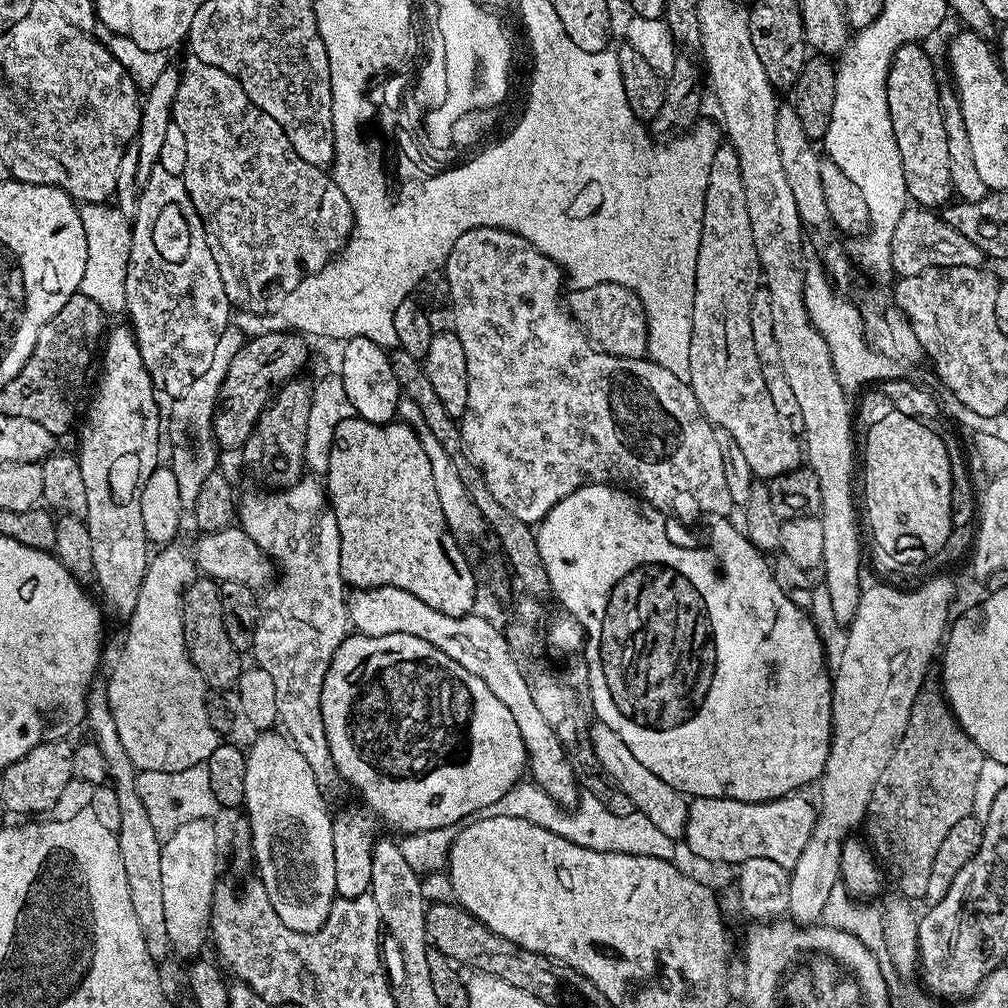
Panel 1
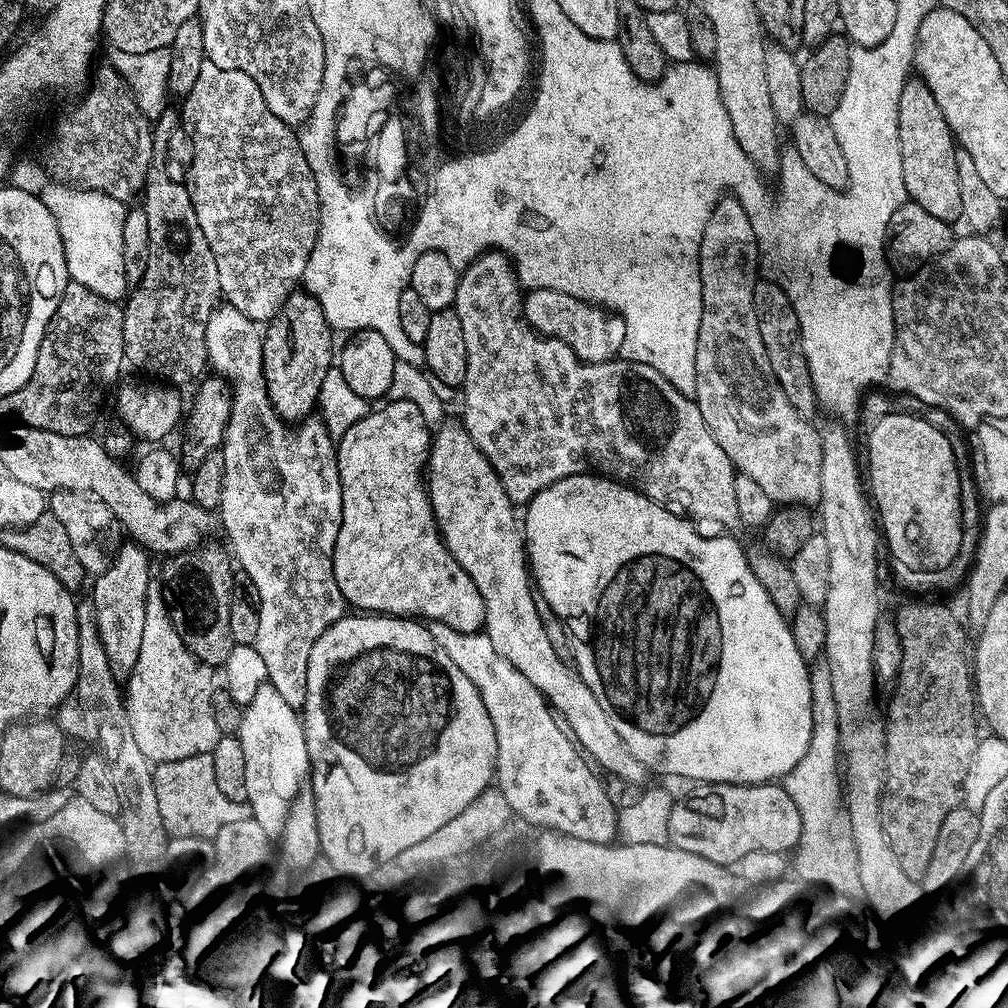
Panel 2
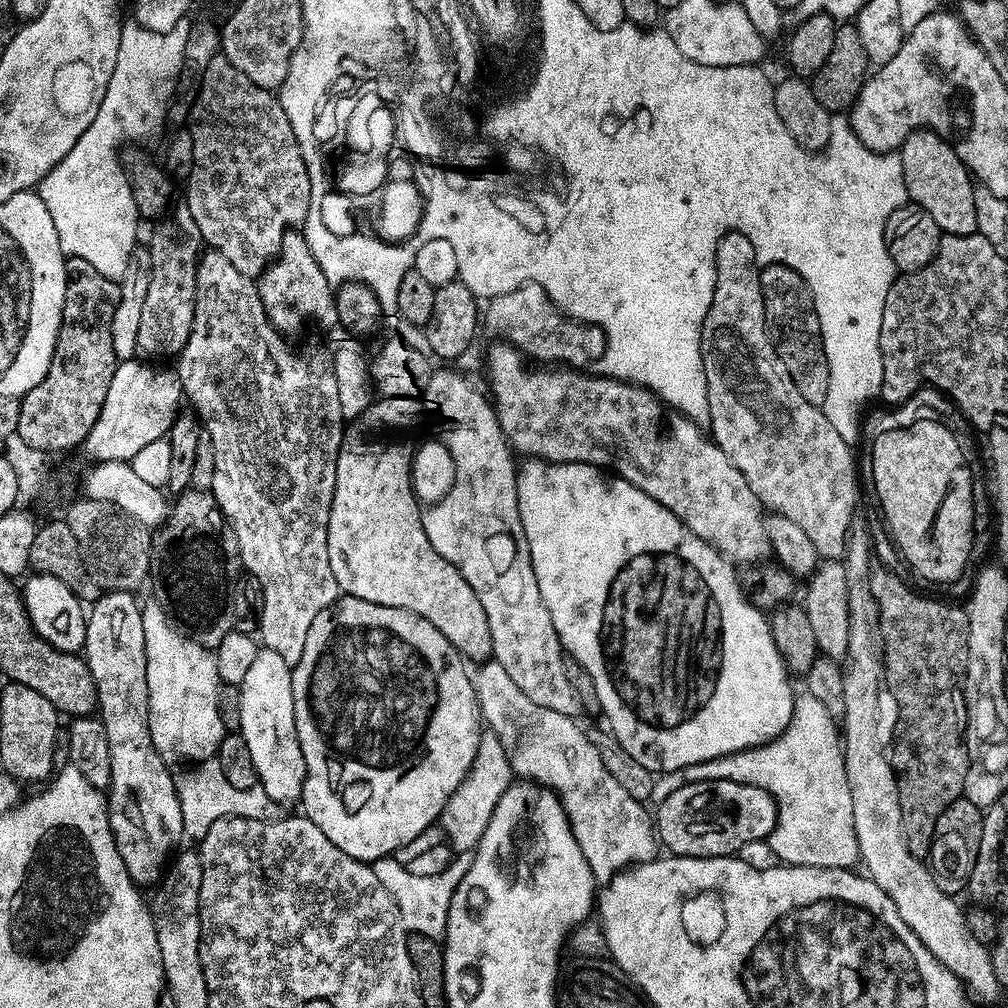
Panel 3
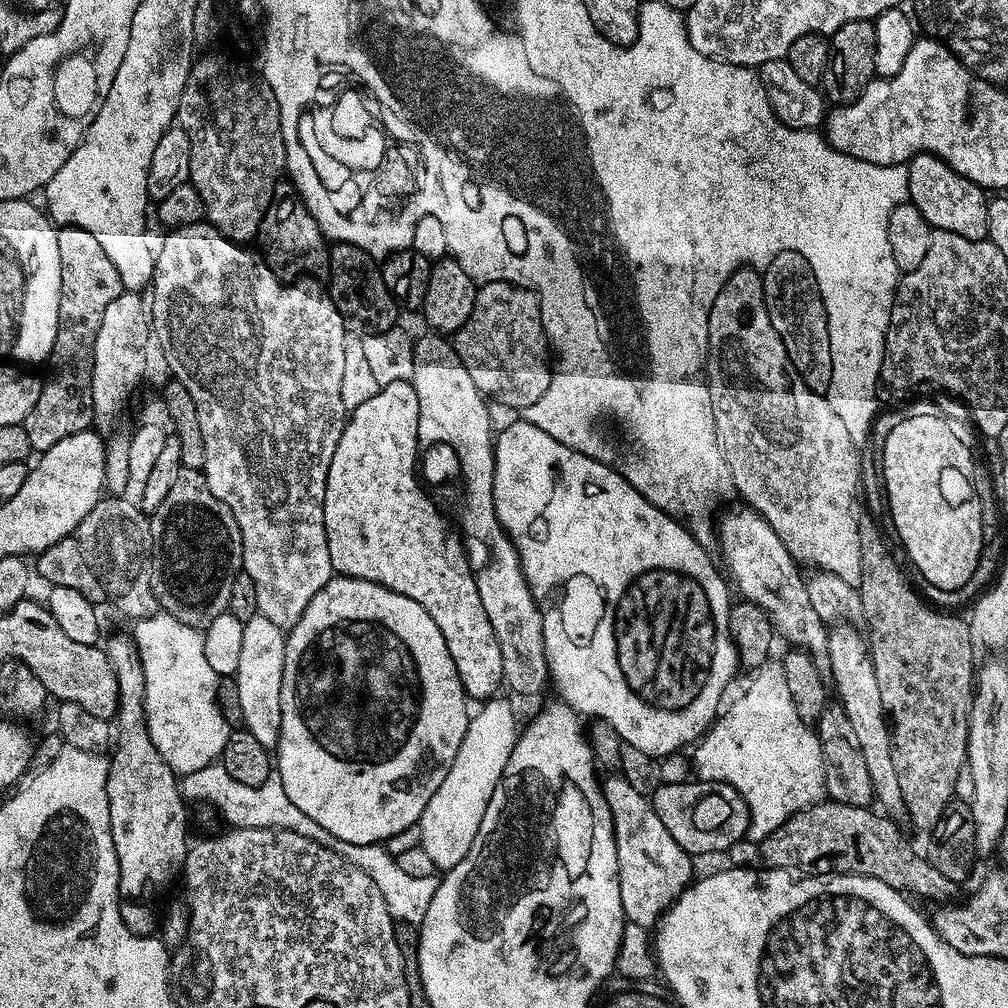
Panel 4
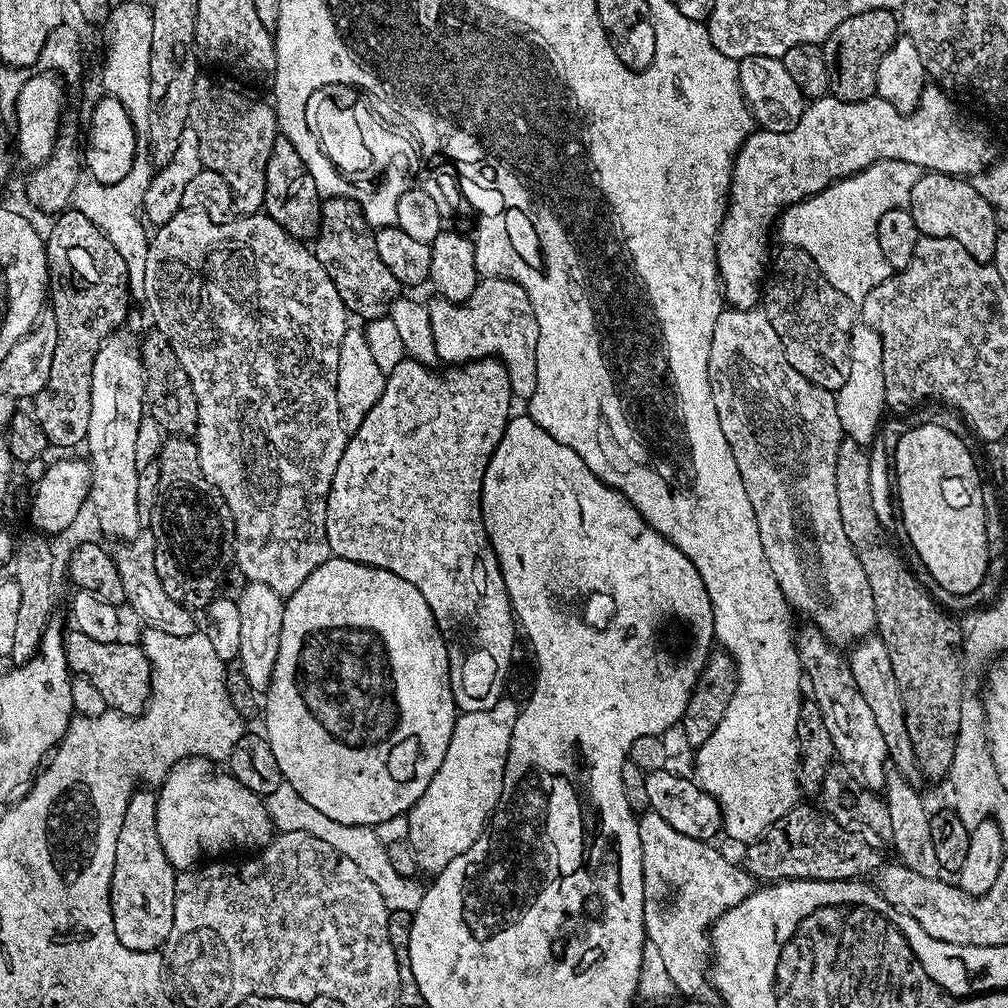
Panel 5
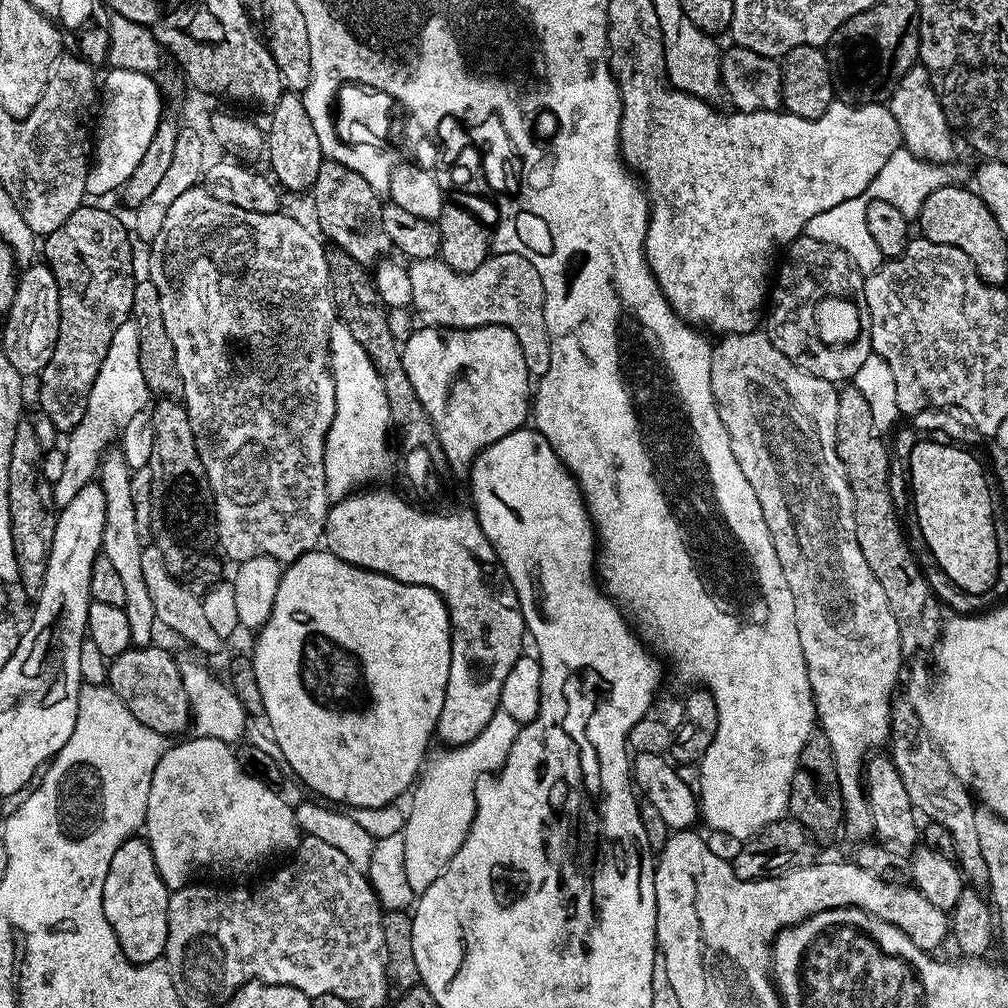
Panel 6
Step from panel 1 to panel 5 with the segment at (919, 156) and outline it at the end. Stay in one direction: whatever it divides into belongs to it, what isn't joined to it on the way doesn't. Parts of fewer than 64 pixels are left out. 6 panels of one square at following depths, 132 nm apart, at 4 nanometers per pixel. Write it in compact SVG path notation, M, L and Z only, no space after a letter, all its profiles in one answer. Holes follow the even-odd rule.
M925 171L914 182L914 190L910 194L907 207L921 236L937 236L938 238L954 238L978 262L990 264L994 258L994 242L998 225L998 213L986 198L982 198L968 178L951 176L945 172Z

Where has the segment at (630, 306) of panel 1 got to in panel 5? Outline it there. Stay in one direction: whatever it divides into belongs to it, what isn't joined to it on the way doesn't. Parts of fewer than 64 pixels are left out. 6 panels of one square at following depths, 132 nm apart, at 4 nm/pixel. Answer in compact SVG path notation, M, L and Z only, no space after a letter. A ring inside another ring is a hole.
M484 278L477 283L474 294L460 303L443 298L427 301L426 307L430 318L430 330L434 332L436 355L441 361L449 360L452 366L461 365L481 358L499 357L508 369L510 386L517 397L527 398L534 394L538 382L538 358L536 347L540 331L534 318L534 306L530 306L530 298L521 284L503 278Z

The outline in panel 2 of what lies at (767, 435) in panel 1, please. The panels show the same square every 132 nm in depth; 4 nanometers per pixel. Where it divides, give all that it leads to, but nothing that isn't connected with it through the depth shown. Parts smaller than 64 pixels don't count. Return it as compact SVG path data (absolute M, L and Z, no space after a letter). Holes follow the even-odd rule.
M725 194L714 206L710 222L706 222L700 247L702 322L698 326L698 386L694 399L698 410L702 410L702 418L706 418L706 426L710 426L710 434L714 434L714 442L726 450L737 473L758 482L763 493L777 505L816 506L820 503L822 490L822 442L819 431L815 427L812 429L813 421L800 416L794 406L790 406L790 400L786 398L768 361L754 302L759 268L760 251L754 226L750 226L750 218L746 210L742 210L742 202Z

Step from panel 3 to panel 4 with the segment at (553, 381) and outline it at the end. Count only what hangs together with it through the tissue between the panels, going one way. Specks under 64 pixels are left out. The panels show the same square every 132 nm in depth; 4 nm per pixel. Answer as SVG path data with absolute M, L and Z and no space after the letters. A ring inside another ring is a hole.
M739 506L740 508L732 508L728 513L725 514L724 517L719 517L718 520L718 544L720 540L720 552L724 555L724 560L728 563L728 568L732 571L731 579L734 581L736 579L736 584L740 587L740 596L743 599L748 600L751 604L757 604L759 608L769 616L772 620L772 627L775 629L777 633L780 632L785 636L786 639L789 640L789 645L792 648L801 648L804 652L809 652L810 655L816 659L816 665L818 666L818 670L822 673L827 673L829 669L831 669L830 658L828 657L828 633L830 631L829 625L825 624L821 618L818 618L817 611L813 609L813 605L810 603L809 595L807 593L807 586L805 584L806 576L805 573L800 573L802 571L801 565L797 562L796 559L790 554L790 550L786 550L786 546L782 546L782 538L778 538L778 534L774 534L774 530L770 526L768 522L766 522L766 518L762 518L758 515L758 513L753 509L747 506Z

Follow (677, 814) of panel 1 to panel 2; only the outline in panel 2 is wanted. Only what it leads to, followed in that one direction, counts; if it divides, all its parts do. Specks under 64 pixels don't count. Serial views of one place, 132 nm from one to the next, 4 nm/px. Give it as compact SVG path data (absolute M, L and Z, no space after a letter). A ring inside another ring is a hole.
M445 422L435 429L430 440L426 465L426 487L428 500L432 504L432 513L436 519L436 529L444 539L444 545L450 550L458 566L462 566L462 570L470 574L474 586L478 586L478 594L482 594L483 631L490 638L490 642L494 642L494 650L498 650L498 654L502 654L502 658L506 658L506 662L510 662L514 670L522 670L522 675L530 682L534 682L534 686L544 695L553 713L566 725L573 741L597 765L600 763L609 772L607 774L609 777L622 780L626 784L640 786L644 779L649 779L648 769L637 762L634 754L630 754L630 750L626 750L626 742L622 742L622 737L619 736L610 713L602 710L598 698L594 698L594 690L586 686L586 682L575 667L564 664L562 658L558 658L554 646L550 646L550 641L546 638L546 630L542 630L542 618L538 618L536 609L534 581L530 575L524 530L517 505L513 504L506 494L498 474L484 457L482 450L478 450L478 446L464 429L463 423Z

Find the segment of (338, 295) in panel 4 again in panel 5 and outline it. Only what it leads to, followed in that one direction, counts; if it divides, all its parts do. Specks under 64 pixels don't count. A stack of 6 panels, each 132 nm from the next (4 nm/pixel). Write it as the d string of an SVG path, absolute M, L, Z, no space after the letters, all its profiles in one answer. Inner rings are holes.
M327 197L321 203L320 228L313 252L334 282L345 309L364 322L387 315L402 285L378 256L375 231L360 204L348 197Z

